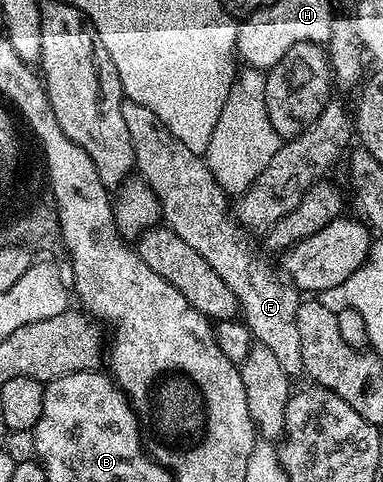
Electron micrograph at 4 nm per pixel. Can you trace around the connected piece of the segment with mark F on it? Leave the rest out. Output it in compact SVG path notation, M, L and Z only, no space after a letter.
M125 101L123 121L126 122L127 133L130 134L136 170L156 193L161 203L161 218L164 226L172 229L179 237L183 237L183 241L187 241L187 245L191 245L191 249L195 249L195 253L199 253L199 257L203 257L203 261L207 261L207 265L211 265L211 269L219 273L219 277L223 277L227 289L235 293L240 318L249 326L254 340L267 345L267 349L271 349L275 357L279 357L279 365L283 365L283 369L290 377L297 377L297 374L300 376L305 366L303 365L303 345L299 341L297 310L303 299L297 288L278 268L278 272L273 268L271 260L257 255L257 247L248 239L250 236L246 228L240 226L236 218L231 217L230 196L219 185L219 181L215 181L211 169L202 156L191 152L183 141L179 141L167 129L159 117L155 117L151 109L137 102Z

